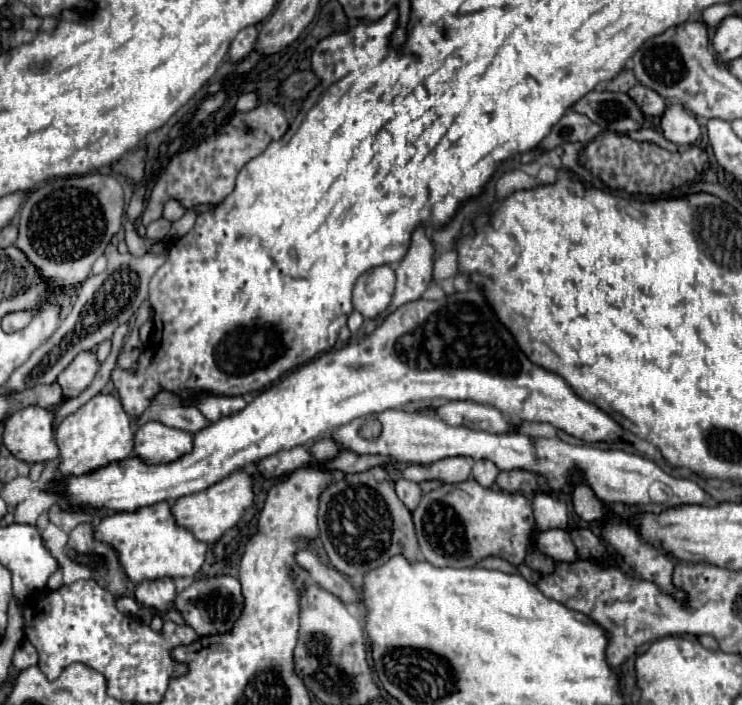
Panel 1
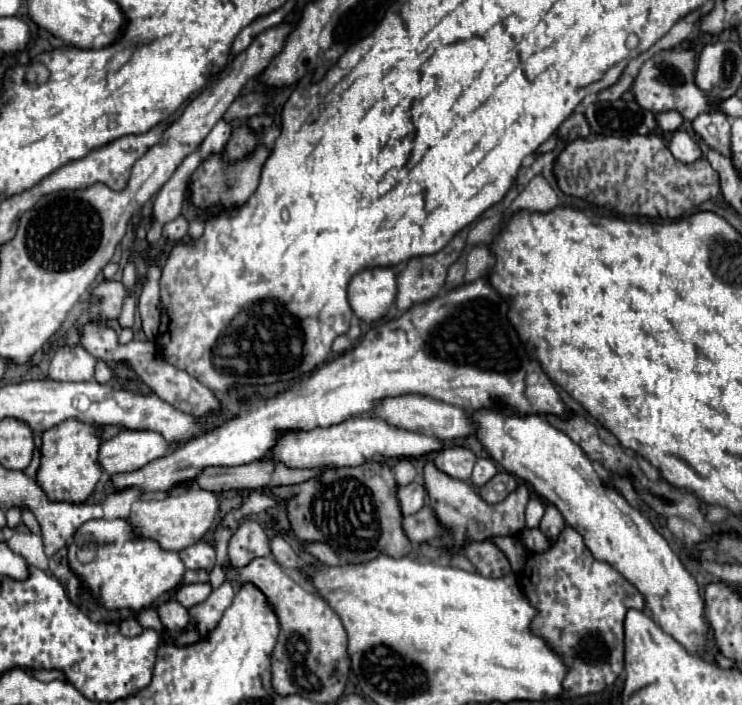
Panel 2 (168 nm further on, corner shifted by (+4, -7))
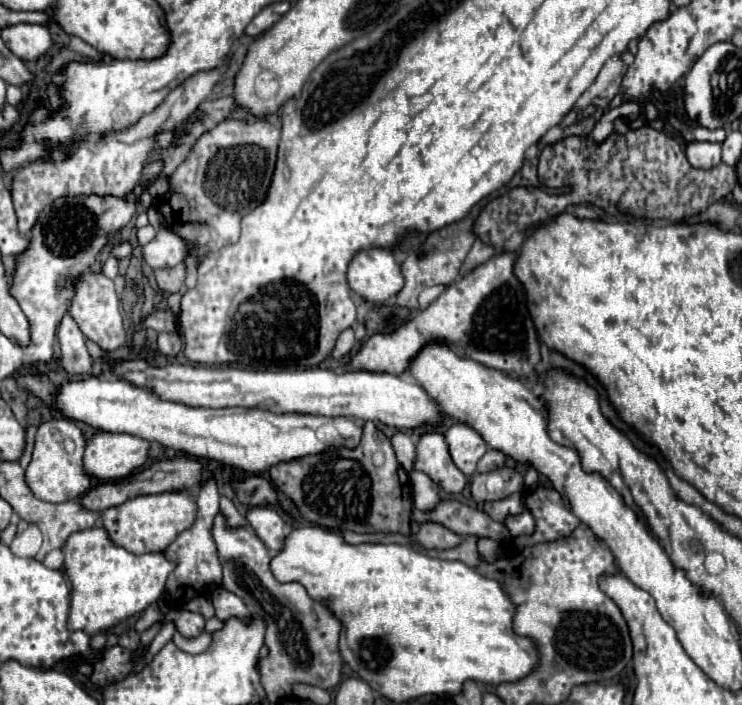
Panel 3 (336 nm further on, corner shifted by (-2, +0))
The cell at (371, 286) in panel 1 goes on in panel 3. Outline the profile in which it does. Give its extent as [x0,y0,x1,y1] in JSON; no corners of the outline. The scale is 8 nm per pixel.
[347,248,403,304]

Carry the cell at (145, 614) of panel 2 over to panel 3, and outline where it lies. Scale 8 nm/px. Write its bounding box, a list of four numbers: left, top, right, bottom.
[173,632,211,654]

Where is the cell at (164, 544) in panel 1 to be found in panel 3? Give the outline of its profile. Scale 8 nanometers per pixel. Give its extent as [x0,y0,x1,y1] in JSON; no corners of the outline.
[65,526,175,636]

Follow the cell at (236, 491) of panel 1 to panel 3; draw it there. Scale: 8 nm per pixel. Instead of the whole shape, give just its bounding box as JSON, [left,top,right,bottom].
[101,492,197,554]

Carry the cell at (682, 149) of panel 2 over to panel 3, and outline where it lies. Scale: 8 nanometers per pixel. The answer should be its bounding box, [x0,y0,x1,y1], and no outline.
[685,142,721,168]

